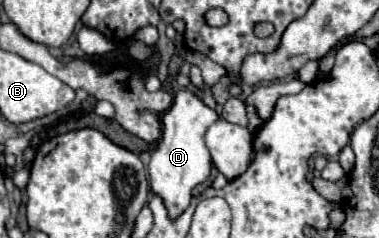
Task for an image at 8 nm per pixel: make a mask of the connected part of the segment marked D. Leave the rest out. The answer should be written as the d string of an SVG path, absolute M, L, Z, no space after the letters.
M183 88L175 94L173 104L161 116L163 134L161 134L157 148L151 154L151 164L147 170L149 170L149 186L157 196L161 196L161 200L169 212L169 218L177 218L189 208L191 198L193 198L193 194L191 194L193 188L197 184L205 182L211 174L213 162L211 162L203 136L205 136L207 128L217 120L219 120L217 112L211 110L209 106L205 106L203 100L187 88Z

